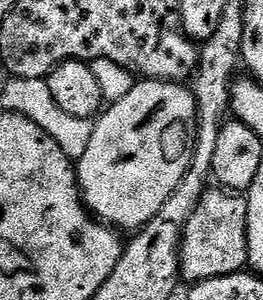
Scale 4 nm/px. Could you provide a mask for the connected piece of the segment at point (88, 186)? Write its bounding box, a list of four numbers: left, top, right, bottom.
[76,79,196,231]

